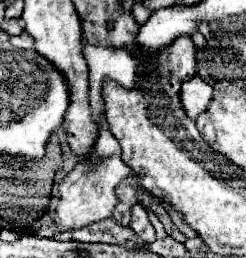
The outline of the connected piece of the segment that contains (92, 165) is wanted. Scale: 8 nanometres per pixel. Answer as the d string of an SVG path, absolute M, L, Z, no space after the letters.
M102 126L92 152L82 162L78 162L76 168L60 184L62 200L56 206L54 224L60 226L62 230L74 230L74 228L82 228L90 222L98 222L102 218L112 216L112 212L116 210L116 204L118 204L116 186L130 174L132 174L132 168L128 168L128 164L122 160L118 140L106 126Z

